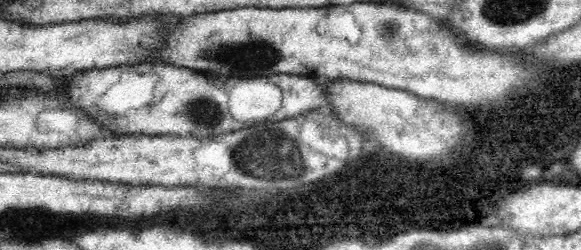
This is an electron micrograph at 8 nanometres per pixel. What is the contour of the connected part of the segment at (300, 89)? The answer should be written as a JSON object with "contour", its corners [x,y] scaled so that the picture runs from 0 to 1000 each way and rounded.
{"contour":[[[482,292],[468,300],[465,324],[487,364],[487,408],[475,444],[473,484],[492,484],[530,448],[530,436],[544,436],[566,412],[559,384],[561,336],[547,328],[544,312]]]}

